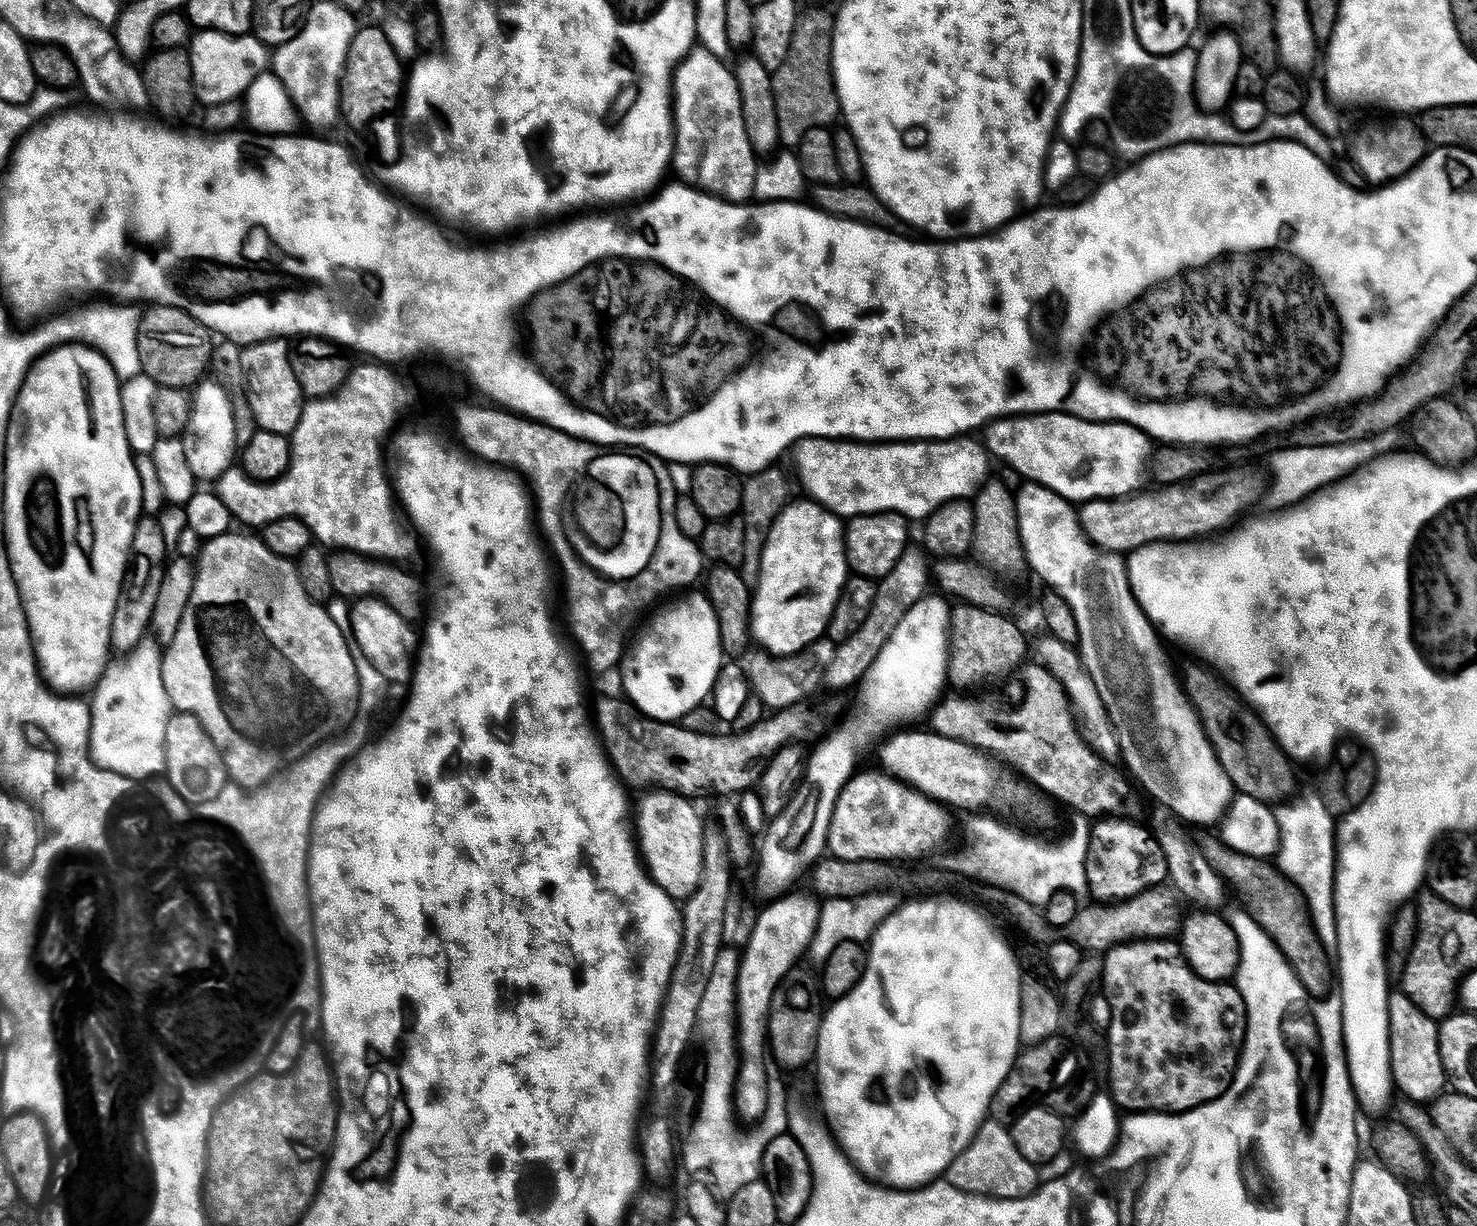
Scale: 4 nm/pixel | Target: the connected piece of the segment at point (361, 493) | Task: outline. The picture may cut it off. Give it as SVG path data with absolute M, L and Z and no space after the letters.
M304 408L300 426L290 440L290 467L283 478L275 482L253 482L247 471L239 468L239 472L238 467L232 466L215 481L215 491L233 517L252 528L260 530L274 524L272 516L286 520L293 512L304 512L303 522L313 537L329 544L330 549L380 558L380 526L386 494L378 490L378 484L352 480L352 472L344 480L344 452L340 452L340 444L328 444L324 448L324 427L324 412L309 412Z

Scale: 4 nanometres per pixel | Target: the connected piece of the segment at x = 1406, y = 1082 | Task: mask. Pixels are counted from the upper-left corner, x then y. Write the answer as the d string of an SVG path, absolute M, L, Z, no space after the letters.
M1412 1014L1416 1016L1396 1016L1388 1017L1388 1041L1390 1042L1390 1058L1392 1059L1392 1078L1397 1089L1400 1088L1409 1096L1412 1102L1432 1102L1445 1091L1444 1080L1446 1073L1444 1070L1444 1056L1442 1055L1439 1034L1440 1030L1437 1021L1431 1020L1429 1016L1423 1014Z

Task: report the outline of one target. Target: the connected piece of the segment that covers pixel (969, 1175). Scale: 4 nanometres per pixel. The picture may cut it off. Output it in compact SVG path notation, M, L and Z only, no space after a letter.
M994 1119L980 1125L968 1149L948 1167L947 1183L970 1196L988 1196L992 1200L1025 1200L1041 1187L1037 1165L1030 1163L1015 1146L1011 1131Z

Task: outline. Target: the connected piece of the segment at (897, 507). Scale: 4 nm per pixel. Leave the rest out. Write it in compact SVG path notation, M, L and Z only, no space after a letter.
M809 438L801 440L795 445L796 452L796 468L800 471L800 480L804 483L804 488L809 497L815 503L822 505L829 512L836 513L841 518L851 518L854 516L874 516L877 512L899 512L901 516L909 521L919 522L927 521L936 509L941 508L944 504L950 504L953 500L967 501L969 498L975 497L976 493L984 487L989 479L988 460L989 453L986 451L983 443L975 444L972 438L953 438L950 440L934 440L931 442L849 442L847 440L822 440L819 438Z

